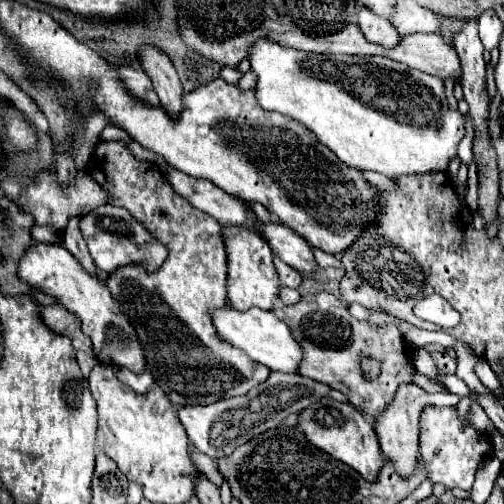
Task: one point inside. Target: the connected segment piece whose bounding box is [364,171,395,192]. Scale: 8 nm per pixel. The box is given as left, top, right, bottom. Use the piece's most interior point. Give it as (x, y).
(381, 181)

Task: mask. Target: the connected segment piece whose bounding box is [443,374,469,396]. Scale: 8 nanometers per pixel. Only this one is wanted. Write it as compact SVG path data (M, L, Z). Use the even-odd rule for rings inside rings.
M453 374L453 376L445 376L443 382L445 382L445 386L447 386L453 394L459 394L459 396L465 396L465 390L469 390L455 374Z

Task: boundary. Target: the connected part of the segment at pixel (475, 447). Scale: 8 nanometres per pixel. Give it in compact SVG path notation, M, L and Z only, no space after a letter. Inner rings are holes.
M427 406L421 412L421 458L427 464L429 480L433 484L443 484L445 488L461 488L471 490L473 478L481 462L491 454L491 442L487 436L479 436L471 426L461 424L455 416L455 408L439 408Z

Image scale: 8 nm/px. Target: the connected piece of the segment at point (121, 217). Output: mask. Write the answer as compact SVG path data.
M111 204L99 206L97 210L79 218L79 230L87 242L95 266L103 272L113 272L117 266L133 262L145 262L149 270L155 270L167 256L167 248L155 244L155 240L151 240L151 234L139 226L139 222L135 222L135 218L131 218L125 208L115 208Z

